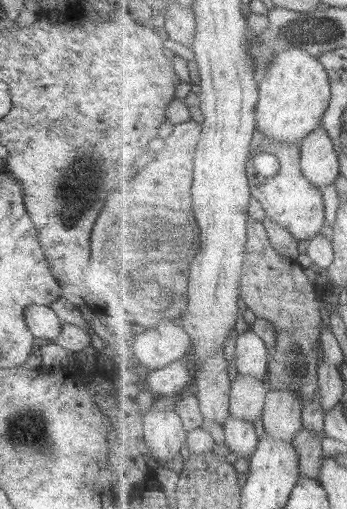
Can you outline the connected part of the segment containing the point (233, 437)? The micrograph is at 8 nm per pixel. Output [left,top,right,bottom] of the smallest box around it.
[225,415,262,458]

